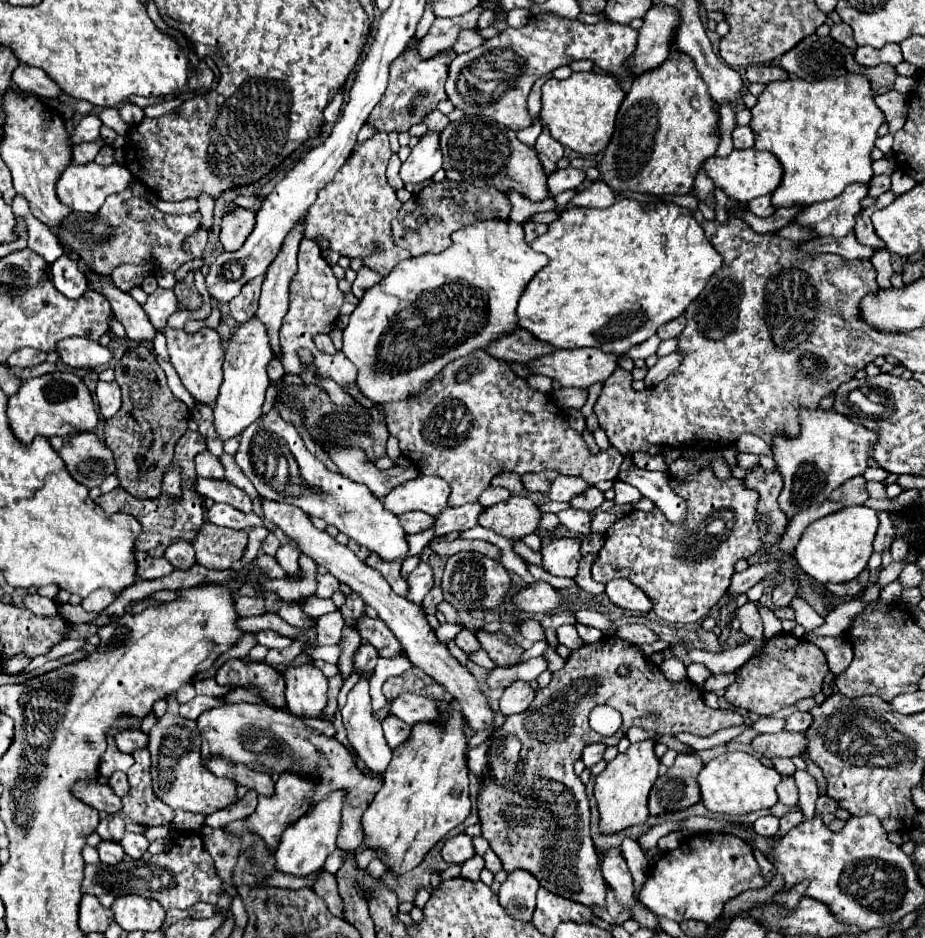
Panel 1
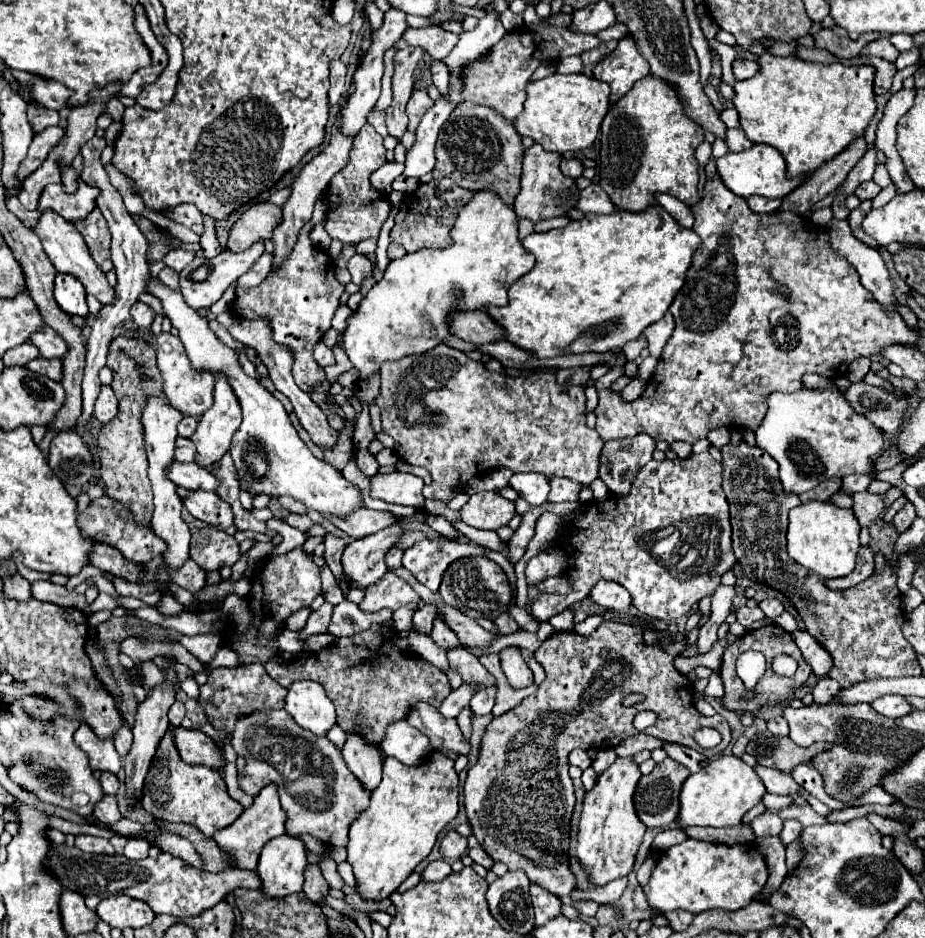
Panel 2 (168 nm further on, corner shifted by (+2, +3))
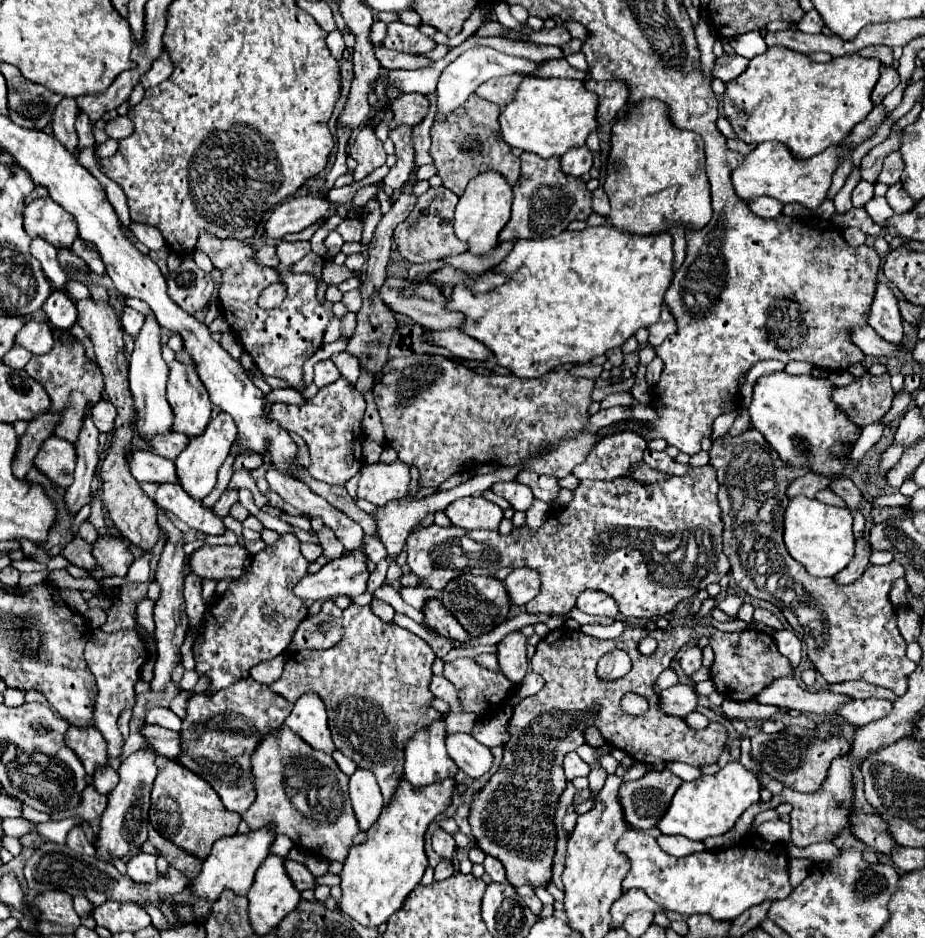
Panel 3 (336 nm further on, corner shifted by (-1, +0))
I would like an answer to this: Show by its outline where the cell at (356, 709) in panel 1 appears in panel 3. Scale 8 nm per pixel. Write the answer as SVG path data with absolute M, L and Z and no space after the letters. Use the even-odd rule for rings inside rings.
M357 769L349 779L349 797L353 803L355 819L361 831L369 831L379 819L383 809L383 797L377 789L377 779L365 769Z

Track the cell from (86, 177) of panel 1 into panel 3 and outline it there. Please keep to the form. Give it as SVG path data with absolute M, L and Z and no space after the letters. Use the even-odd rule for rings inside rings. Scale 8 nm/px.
M51 197L25 205L23 229L31 239L41 237L57 249L69 249L77 237L77 223L73 215L65 213Z

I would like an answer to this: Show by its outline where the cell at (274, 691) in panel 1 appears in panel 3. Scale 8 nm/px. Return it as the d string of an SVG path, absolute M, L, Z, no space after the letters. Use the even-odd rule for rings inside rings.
M251 677L221 689L221 693L215 693L213 697L205 697L203 693L193 695L183 727L179 729L181 753L175 761L205 779L217 791L227 811L243 815L255 801L251 757L259 743L283 725L291 709L293 703Z

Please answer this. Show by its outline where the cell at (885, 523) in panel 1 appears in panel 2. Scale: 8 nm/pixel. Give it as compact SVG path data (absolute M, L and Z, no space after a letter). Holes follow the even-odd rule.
M862 492L862 494L854 494L854 514L860 522L860 526L866 526L870 528L872 524L876 524L878 518L882 518L882 512L884 512L884 500L880 496L874 496L874 494L868 494L868 492Z

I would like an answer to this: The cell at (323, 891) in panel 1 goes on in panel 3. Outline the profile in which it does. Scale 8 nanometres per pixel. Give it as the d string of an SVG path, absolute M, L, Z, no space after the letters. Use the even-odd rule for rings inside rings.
M285 859L285 873L289 875L289 879L293 881L297 891L305 891L305 889L315 889L315 877L307 871L305 865L293 861L293 859Z

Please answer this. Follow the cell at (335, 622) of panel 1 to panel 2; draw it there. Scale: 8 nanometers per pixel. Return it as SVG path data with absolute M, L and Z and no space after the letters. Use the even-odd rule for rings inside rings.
M322 566L322 568L320 568L320 574L322 574L322 588L324 588L322 596L324 596L324 600L330 602L332 606L340 604L340 602L344 600L344 596L342 596L340 586L338 586L336 580L334 580L334 574L330 572L328 566Z

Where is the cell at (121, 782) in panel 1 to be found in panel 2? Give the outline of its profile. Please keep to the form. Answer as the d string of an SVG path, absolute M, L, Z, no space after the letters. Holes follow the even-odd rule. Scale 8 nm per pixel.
M102 772L100 782L102 782L104 792L106 792L106 794L112 794L112 796L114 796L114 794L118 792L118 788L120 788L120 780L118 780L118 776L116 776L116 774L110 774L110 772Z

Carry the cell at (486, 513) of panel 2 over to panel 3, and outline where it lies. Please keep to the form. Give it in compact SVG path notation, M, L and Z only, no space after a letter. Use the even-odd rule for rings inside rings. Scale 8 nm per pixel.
M463 497L453 501L447 509L445 515L455 527L461 529L491 529L495 531L503 519L503 511L485 501L483 497Z

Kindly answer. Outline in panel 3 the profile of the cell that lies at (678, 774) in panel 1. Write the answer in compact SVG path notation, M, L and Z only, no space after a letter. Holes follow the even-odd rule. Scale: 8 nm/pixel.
M669 769L647 771L641 779L619 787L619 801L625 821L635 829L655 827L663 817L681 779Z

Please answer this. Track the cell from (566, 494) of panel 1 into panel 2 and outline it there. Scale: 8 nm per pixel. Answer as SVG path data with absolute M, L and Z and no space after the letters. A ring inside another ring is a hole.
M522 472L522 474L514 474L510 480L510 486L520 492L520 496L534 506L546 504L548 502L548 494L550 494L550 480L544 474L538 472Z

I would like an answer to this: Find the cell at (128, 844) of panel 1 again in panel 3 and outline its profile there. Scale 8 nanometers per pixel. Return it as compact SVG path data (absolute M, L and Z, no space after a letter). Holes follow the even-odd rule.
M137 853L131 857L131 861L127 863L127 875L135 881L135 883L143 883L149 885L153 881L157 881L159 873L155 867L155 855L147 855L147 853Z

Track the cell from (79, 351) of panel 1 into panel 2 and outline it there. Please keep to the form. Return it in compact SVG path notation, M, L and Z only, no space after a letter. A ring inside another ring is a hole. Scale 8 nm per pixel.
M44 326L38 334L32 334L30 342L34 342L34 346L38 346L42 358L58 358L58 360L62 360L68 354L66 340L60 338L50 326Z

